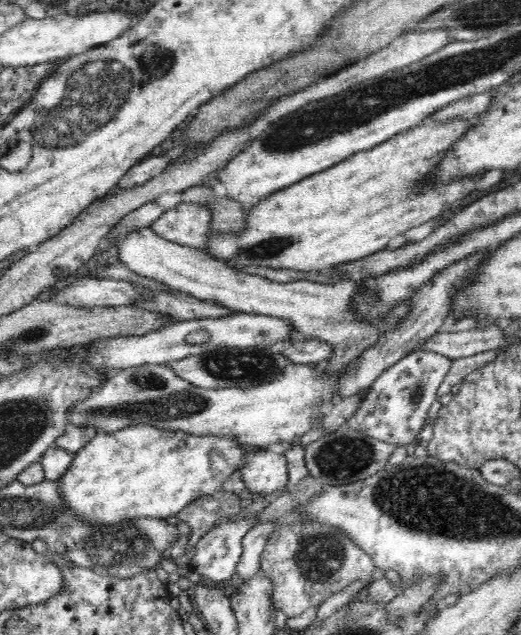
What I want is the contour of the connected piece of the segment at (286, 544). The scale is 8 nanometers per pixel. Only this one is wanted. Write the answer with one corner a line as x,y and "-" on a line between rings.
316,522
280,523
266,542
259,565
259,574
273,582
273,608
282,610
287,618
320,606
332,594
342,592
356,580
367,584
377,568
370,556
354,545
345,532

